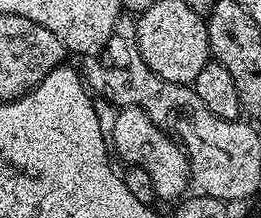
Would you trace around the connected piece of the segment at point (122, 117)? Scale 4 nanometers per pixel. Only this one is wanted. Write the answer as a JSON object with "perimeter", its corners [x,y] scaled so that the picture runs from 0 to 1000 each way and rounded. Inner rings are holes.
{"perimeter":[[[467,486],[452,500],[433,541],[425,688],[444,720],[452,706],[479,752],[548,771],[548,789],[579,807],[579,844],[594,844],[605,913],[678,917],[728,867],[724,725],[693,683],[693,661],[628,615],[533,495]]]}

